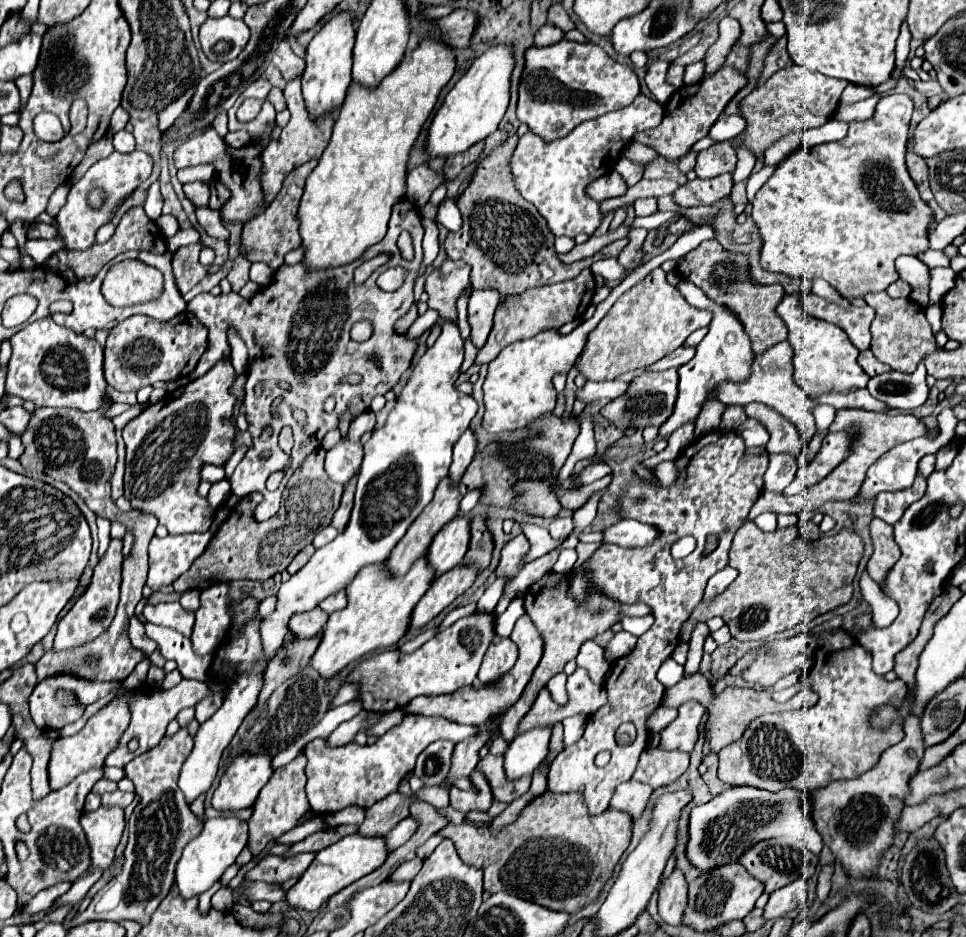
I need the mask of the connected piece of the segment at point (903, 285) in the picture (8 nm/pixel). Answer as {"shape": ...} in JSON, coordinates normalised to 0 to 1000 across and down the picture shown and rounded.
{"shape":[[[931,298],[920,304],[920,306],[917,308],[917,312],[923,318],[940,317],[942,313],[942,305],[940,305],[938,301]]]}

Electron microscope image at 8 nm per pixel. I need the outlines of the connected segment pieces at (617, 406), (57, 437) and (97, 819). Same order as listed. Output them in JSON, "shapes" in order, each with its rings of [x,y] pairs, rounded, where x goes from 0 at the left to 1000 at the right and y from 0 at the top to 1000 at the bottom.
{"shapes":[[[[694,393],[687,397],[665,397],[650,410],[650,416],[644,423],[636,425],[636,429],[629,429],[623,435],[623,444],[631,453],[642,457],[644,461],[648,461],[650,457],[658,457],[658,459],[667,459],[671,455],[683,457],[687,448],[694,446],[700,425],[702,425],[702,395],[700,393]]],[[[110,425],[106,435],[97,440],[85,440],[79,435],[37,435],[27,459],[21,463],[25,482],[19,491],[31,504],[43,504],[56,512],[68,514],[101,551],[133,559],[134,554],[124,552],[126,546],[118,540],[114,529],[110,529],[110,517],[120,497],[118,453],[110,446],[110,440],[116,433],[118,429]]],[[[101,862],[97,867],[87,867],[85,869],[85,875],[83,875],[87,888],[89,888],[89,896],[93,901],[93,926],[91,931],[95,931],[97,926],[104,926],[104,928],[112,928],[114,922],[118,920],[118,909],[120,909],[120,903],[124,899],[124,892],[126,892],[126,886],[128,886],[128,864],[126,862]]]]}

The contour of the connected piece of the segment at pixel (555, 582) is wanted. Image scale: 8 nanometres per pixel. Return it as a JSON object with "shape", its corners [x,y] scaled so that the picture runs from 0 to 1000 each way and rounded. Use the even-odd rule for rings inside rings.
{"shape":[[[567,610],[563,617],[559,617],[557,621],[553,621],[545,636],[542,636],[542,649],[545,649],[545,655],[551,660],[553,668],[557,670],[557,674],[561,677],[561,683],[563,683],[563,698],[561,698],[561,704],[559,709],[555,711],[553,715],[553,721],[551,726],[547,728],[545,736],[540,739],[538,747],[528,753],[520,764],[518,764],[518,779],[520,779],[520,785],[522,790],[530,790],[534,785],[534,777],[536,777],[536,771],[540,768],[540,764],[549,758],[551,749],[555,747],[557,743],[557,736],[565,732],[565,728],[582,717],[584,709],[592,702],[596,702],[598,698],[598,692],[605,683],[611,683],[615,681],[617,677],[629,672],[636,664],[640,664],[640,657],[667,657],[667,655],[673,655],[673,649],[669,645],[638,645],[636,640],[631,638],[617,638],[617,632],[613,632],[613,636],[609,638],[609,642],[605,647],[596,647],[594,640],[590,638],[590,632],[588,632],[588,615],[584,613],[576,613],[576,610]]]}

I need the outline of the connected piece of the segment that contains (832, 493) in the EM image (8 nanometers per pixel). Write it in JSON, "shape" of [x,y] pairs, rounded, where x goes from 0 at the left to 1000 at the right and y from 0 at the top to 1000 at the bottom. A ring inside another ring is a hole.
{"shape":[[[884,435],[867,438],[865,448],[861,450],[859,459],[878,457],[880,453],[888,453],[888,457],[892,457],[892,465],[888,465],[888,474],[884,474],[884,482],[880,482],[880,487],[872,495],[867,495],[867,499],[863,499],[863,504],[859,504],[859,508],[855,508],[849,517],[843,517],[843,519],[834,521],[832,525],[828,525],[826,529],[820,529],[820,531],[814,531],[814,529],[791,523],[791,525],[788,525],[787,531],[783,534],[783,538],[778,540],[774,553],[781,555],[785,549],[789,549],[793,544],[799,544],[799,546],[805,546],[805,549],[816,549],[816,546],[826,549],[826,546],[832,546],[832,544],[841,546],[841,544],[847,544],[855,536],[878,534],[890,523],[899,497],[903,493],[907,493],[913,485],[917,485],[919,480],[923,480],[925,476],[930,476],[934,472],[954,467],[954,465],[957,467],[963,465],[963,457],[944,442],[917,442],[917,440],[899,440],[899,438],[884,438]]]}

